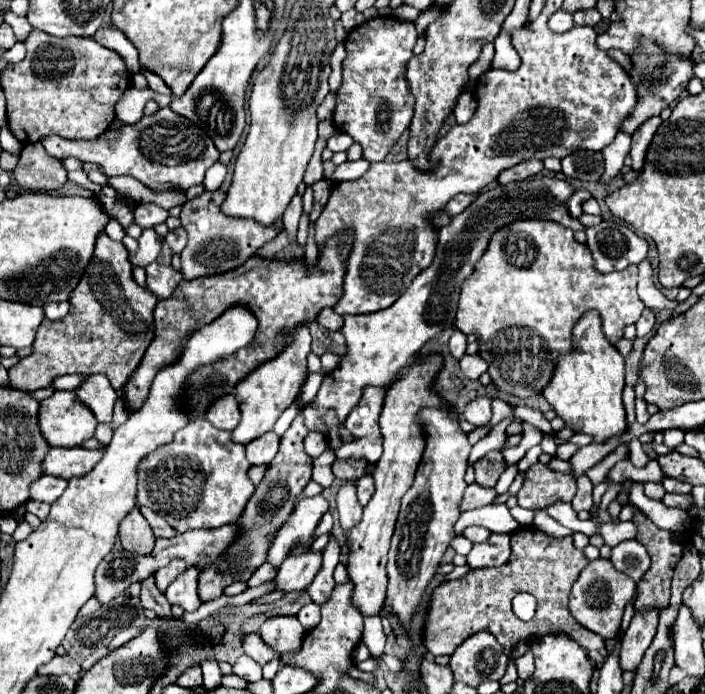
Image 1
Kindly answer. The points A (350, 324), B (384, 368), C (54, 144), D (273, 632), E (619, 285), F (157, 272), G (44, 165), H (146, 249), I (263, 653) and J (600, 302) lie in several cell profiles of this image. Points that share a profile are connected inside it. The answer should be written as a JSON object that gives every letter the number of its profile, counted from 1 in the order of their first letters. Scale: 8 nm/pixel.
{"A":1,"B":1,"C":2,"D":3,"E":4,"F":5,"G":6,"H":7,"I":8,"J":4}

